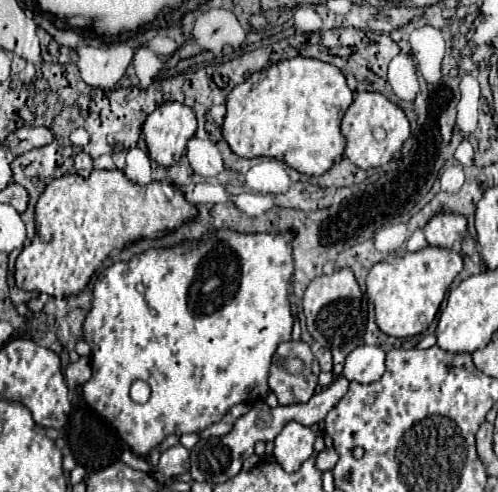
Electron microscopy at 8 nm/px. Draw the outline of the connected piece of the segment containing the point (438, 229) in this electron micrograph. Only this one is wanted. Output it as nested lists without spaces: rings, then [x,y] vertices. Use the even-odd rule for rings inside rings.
[[[437,213],[429,219],[423,231],[429,245],[453,247],[467,233],[467,219],[459,213]]]

